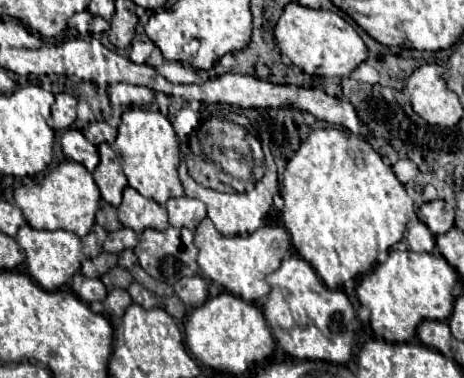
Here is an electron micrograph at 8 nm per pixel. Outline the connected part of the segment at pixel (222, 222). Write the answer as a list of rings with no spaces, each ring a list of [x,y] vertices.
[[[269,151],[265,153],[265,161],[267,161],[267,171],[265,171],[263,179],[255,185],[255,189],[249,191],[249,193],[217,193],[213,189],[201,187],[187,173],[185,163],[179,165],[179,179],[183,183],[183,189],[185,189],[185,195],[187,197],[195,197],[195,199],[199,199],[199,201],[203,201],[207,205],[207,217],[213,221],[213,225],[217,227],[217,231],[221,231],[227,237],[233,237],[233,235],[249,235],[249,233],[257,231],[263,225],[263,219],[265,219],[265,215],[269,213],[269,209],[273,205],[273,193],[271,193],[271,189],[279,189],[277,167],[275,167],[273,155]]]

